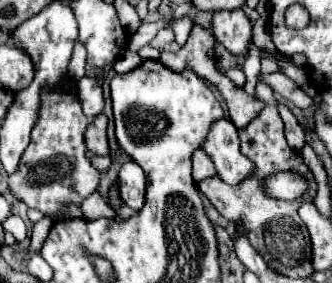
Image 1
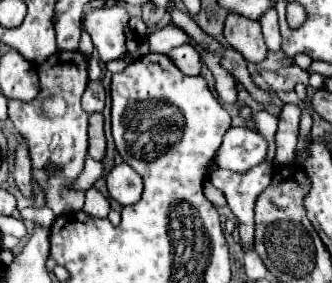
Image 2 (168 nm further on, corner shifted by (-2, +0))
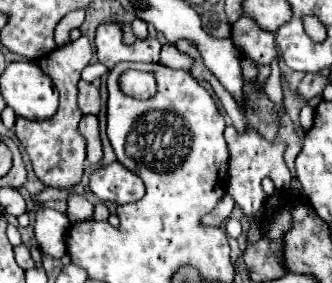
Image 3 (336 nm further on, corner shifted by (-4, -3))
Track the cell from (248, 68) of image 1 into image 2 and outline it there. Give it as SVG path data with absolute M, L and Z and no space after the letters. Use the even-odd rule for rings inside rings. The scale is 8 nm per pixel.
M260 109L254 113L254 119L256 119L256 131L266 139L268 143L268 157L266 161L272 163L274 161L274 153L276 153L276 145L274 145L274 135L276 135L276 129L278 129L278 119L268 113L266 109Z

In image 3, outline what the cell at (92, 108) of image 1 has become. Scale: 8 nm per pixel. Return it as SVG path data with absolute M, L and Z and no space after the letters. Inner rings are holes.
M80 80L78 82L78 108L82 114L98 114L100 112L100 92L94 84Z

